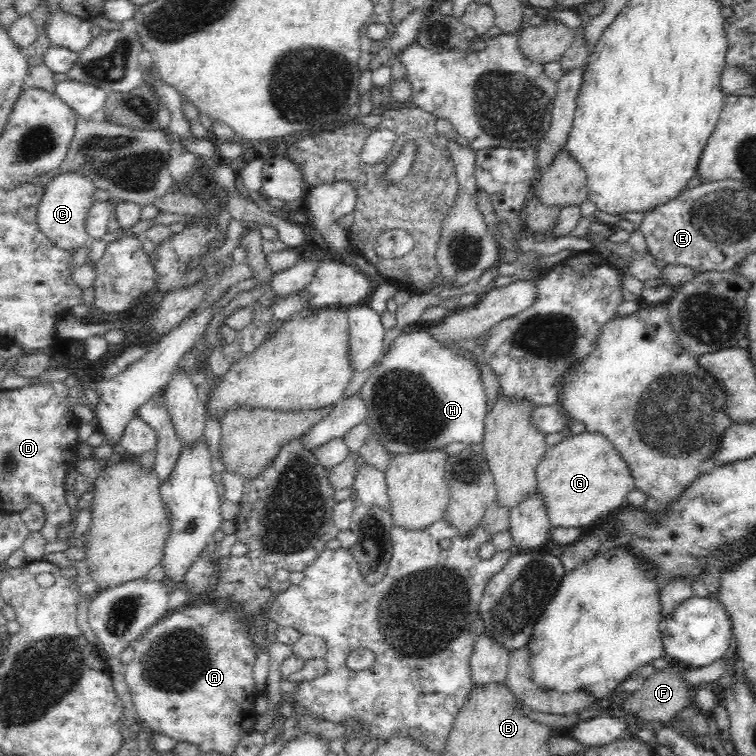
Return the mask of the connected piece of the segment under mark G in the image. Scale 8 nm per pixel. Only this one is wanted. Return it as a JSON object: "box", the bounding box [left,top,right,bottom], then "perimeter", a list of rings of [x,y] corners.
{"box":[535,430,635,528],"perimeter":[[[587,430],[578,434],[566,433],[561,442],[544,453],[535,470],[540,494],[543,494],[552,527],[582,528],[596,525],[626,505],[626,494],[635,482],[626,462],[612,442],[599,432]]]}

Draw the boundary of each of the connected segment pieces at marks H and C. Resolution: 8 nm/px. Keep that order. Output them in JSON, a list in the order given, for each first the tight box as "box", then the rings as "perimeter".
[{"box":[359,330,486,454],"perimeter":[[[426,330],[402,332],[390,346],[382,363],[359,390],[365,400],[370,434],[393,454],[413,453],[432,448],[442,448],[450,442],[464,442],[470,446],[482,442],[485,431],[486,392],[479,367],[470,359],[458,355],[430,337]]]},{"box":[37,171,96,251],"perimeter":[[[80,171],[58,174],[45,187],[45,192],[37,208],[37,221],[44,236],[48,237],[58,248],[82,251],[91,241],[86,232],[88,209],[96,202],[94,199],[96,185]]]}]

